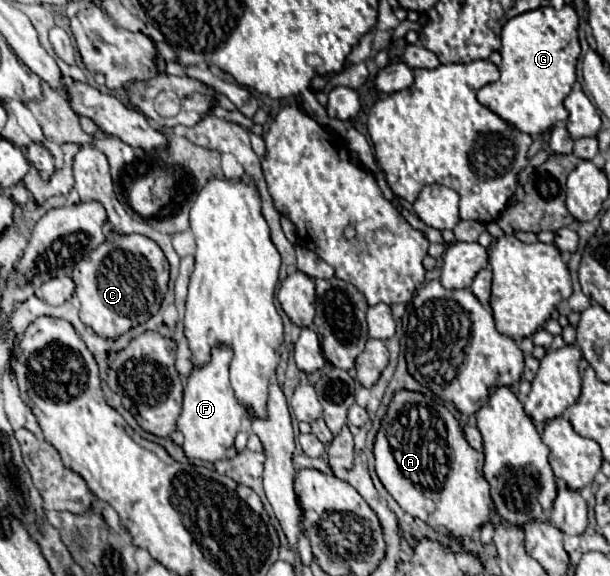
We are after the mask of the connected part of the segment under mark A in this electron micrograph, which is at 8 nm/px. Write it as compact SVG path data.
M401 390L393 396L387 416L381 424L381 430L375 440L375 470L387 492L397 500L397 504L409 512L413 518L423 520L431 528L445 528L449 538L463 540L471 538L475 530L489 522L491 496L489 484L483 478L483 454L475 452L453 414L435 398Z

